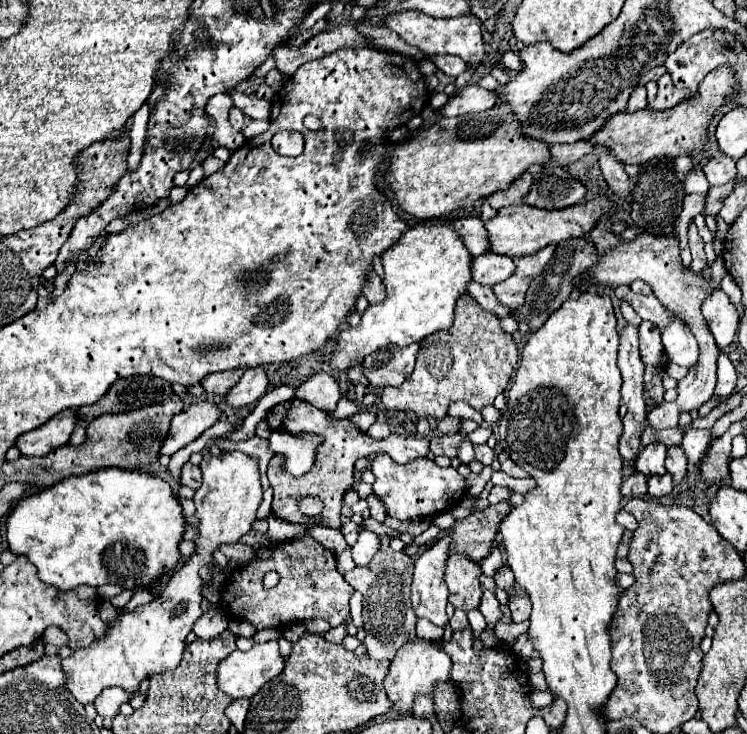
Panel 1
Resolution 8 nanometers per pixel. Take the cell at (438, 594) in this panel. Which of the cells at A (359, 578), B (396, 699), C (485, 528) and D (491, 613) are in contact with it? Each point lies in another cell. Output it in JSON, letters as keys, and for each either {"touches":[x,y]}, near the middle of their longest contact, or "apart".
{"A":{"touches":[410,592]},"B":"apart","C":{"touches":[449,543]},"D":"apart"}

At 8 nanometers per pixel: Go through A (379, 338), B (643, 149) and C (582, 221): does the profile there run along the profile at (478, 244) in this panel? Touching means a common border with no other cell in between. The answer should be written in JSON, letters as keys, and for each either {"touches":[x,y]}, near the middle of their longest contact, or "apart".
{"A":{"touches":[459,239]},"B":"apart","C":{"touches":[487,237]}}

